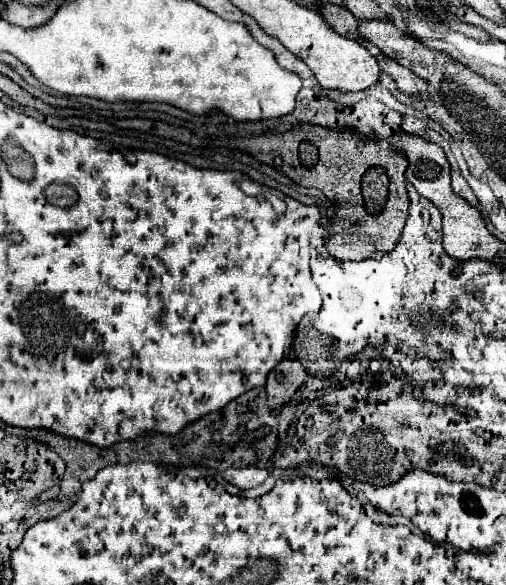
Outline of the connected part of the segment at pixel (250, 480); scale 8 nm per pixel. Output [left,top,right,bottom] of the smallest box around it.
[234,467,270,489]

